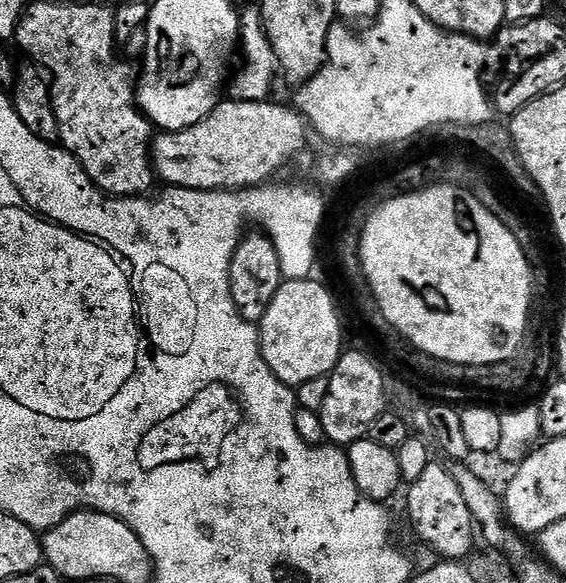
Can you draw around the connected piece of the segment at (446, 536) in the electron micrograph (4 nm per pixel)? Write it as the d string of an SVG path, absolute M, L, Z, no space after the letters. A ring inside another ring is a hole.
M428 465L419 479L414 479L407 486L408 517L412 520L417 535L437 553L437 558L463 562L464 556L472 549L474 522L470 507L466 507L466 499L462 499L458 483L454 483L451 468L444 465Z

